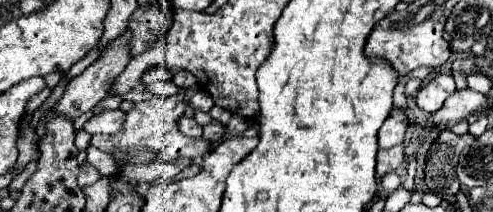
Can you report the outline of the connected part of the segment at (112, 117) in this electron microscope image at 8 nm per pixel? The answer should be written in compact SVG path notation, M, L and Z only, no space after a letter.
M120 108L116 110L106 110L102 114L92 116L86 124L84 130L88 134L116 134L122 130L122 124L126 120L126 112L122 112Z

